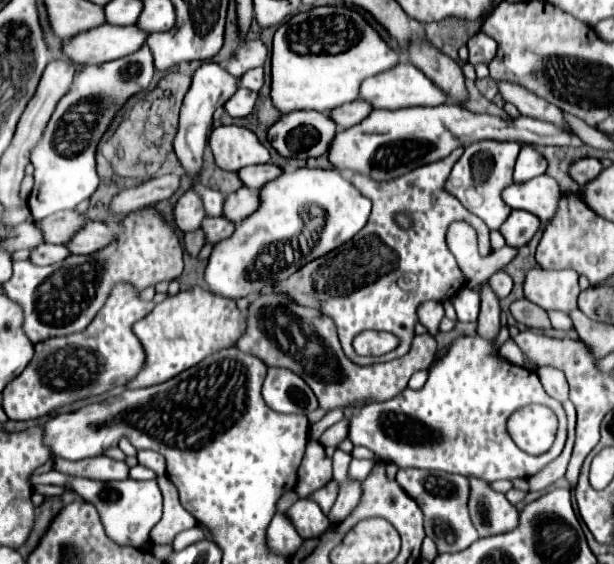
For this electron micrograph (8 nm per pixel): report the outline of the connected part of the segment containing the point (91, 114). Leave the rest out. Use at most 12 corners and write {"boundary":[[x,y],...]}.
{"boundary":[[147,46],[85,66],[31,152],[35,222],[99,186],[97,144],[149,88]]}

